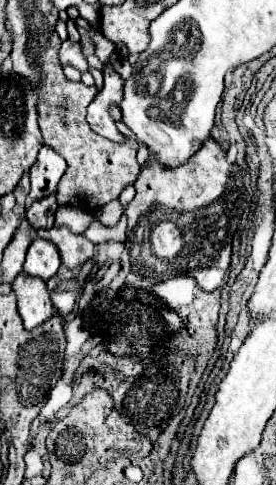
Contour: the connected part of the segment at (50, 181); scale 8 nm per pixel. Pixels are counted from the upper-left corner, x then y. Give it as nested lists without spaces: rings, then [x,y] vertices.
[[[43,145],[39,155],[37,155],[37,161],[29,169],[29,173],[31,173],[29,197],[33,201],[37,201],[37,199],[43,199],[47,195],[53,195],[61,175],[65,173],[65,167],[67,167],[65,159],[59,157],[59,153],[55,149],[51,149],[49,145]]]

